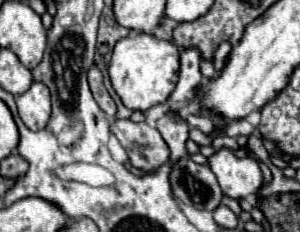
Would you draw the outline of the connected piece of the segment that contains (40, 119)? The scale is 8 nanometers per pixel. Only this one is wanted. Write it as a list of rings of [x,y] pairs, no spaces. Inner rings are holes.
[[[32,83],[30,89],[16,97],[18,115],[32,131],[44,129],[50,119],[50,91],[42,83]]]

